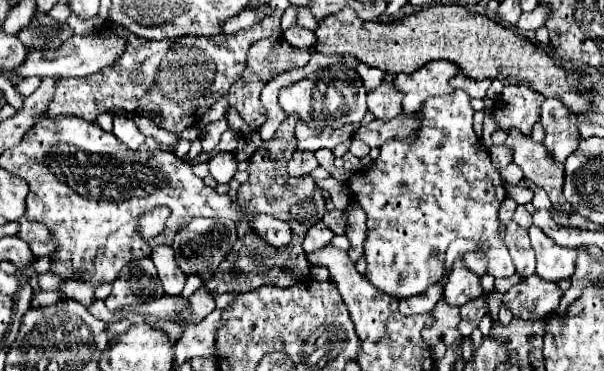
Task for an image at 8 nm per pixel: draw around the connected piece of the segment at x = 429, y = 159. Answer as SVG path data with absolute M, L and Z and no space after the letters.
M458 89L458 91L450 93L450 95L442 95L442 97L432 97L432 99L428 99L428 103L424 103L422 111L424 111L424 127L420 129L420 135L416 137L416 143L406 145L402 139L390 139L388 143L384 143L382 153L380 153L380 157L374 161L374 165L372 165L370 169L366 169L366 171L354 173L354 177L352 177L352 187L356 187L356 189L352 189L352 193L350 193L350 195L352 195L352 201L354 201L356 205L360 205L360 207L366 211L366 215L368 215L368 237L366 237L368 241L364 241L364 255L366 255L368 267L366 267L364 277L366 277L366 279L372 283L372 287L376 287L380 293L386 293L386 295L390 295L390 297L394 297L394 299L398 299L398 301L408 299L408 297L412 297L412 295L418 295L418 293L422 293L428 285L434 285L434 283L440 283L440 281L442 281L442 277L446 275L446 265L444 265L444 263L446 263L446 259L444 259L444 257L446 257L446 249L448 249L448 245L450 245L454 239L458 239L458 237L482 241L482 243L486 245L484 251L490 253L490 273L492 273L494 277L510 277L510 275L516 273L514 263L512 263L512 257L510 257L510 253L508 253L508 247L506 247L504 241L498 237L498 209L500 209L502 201L506 199L506 187L504 187L504 183L502 183L502 177L500 177L498 169L492 165L488 151L484 149L482 141L476 137L476 133L474 133L474 129L472 129L474 109L472 109L472 105L470 105L470 97L468 97L464 91Z

